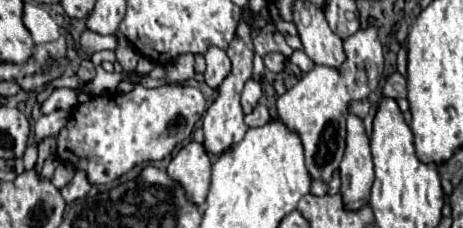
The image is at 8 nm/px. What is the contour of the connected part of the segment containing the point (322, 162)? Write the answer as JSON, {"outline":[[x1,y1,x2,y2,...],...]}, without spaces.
{"outline":[[369,21,367,29,361,29,345,39,345,55,347,61,341,69,317,65,309,73,305,73,293,89,277,97,279,119,289,131,299,135,305,151,305,165,313,181,329,183,333,173,339,169,345,153,345,115,349,109,349,101,369,97,369,85,373,85,373,89,379,85,383,55,381,43,373,29,373,21]]}

